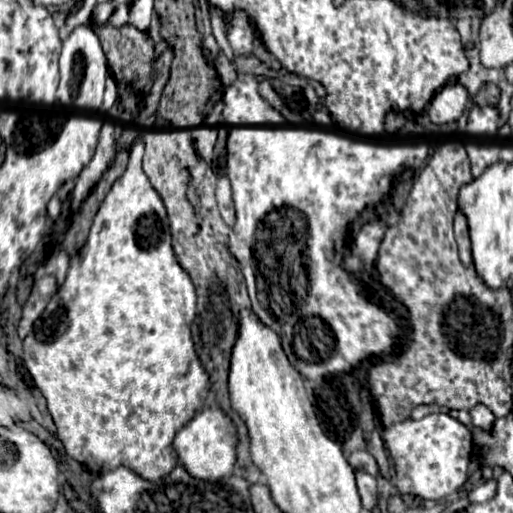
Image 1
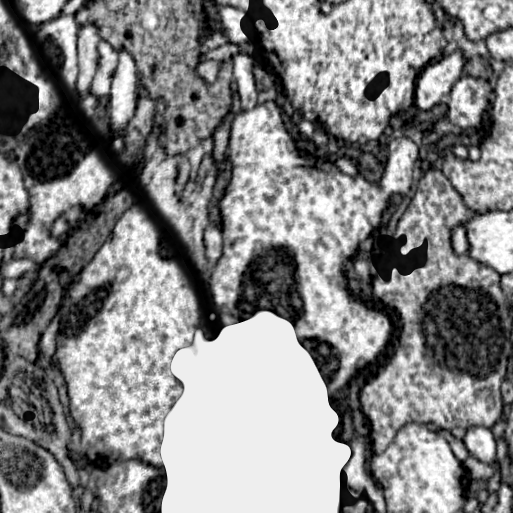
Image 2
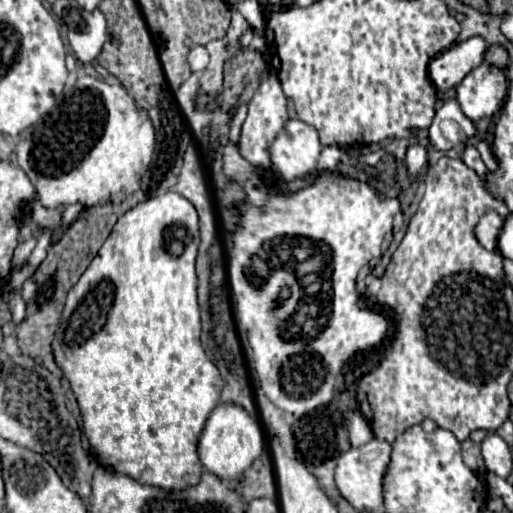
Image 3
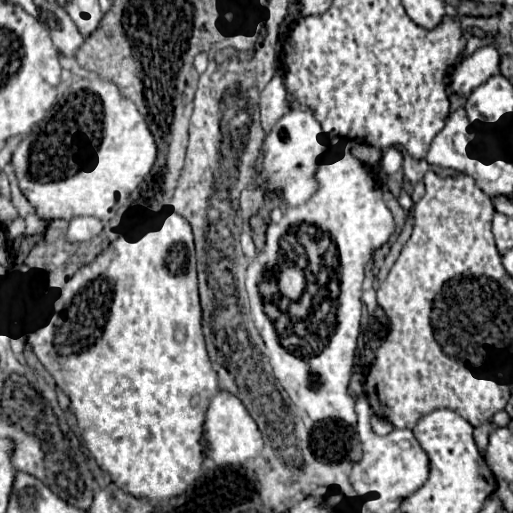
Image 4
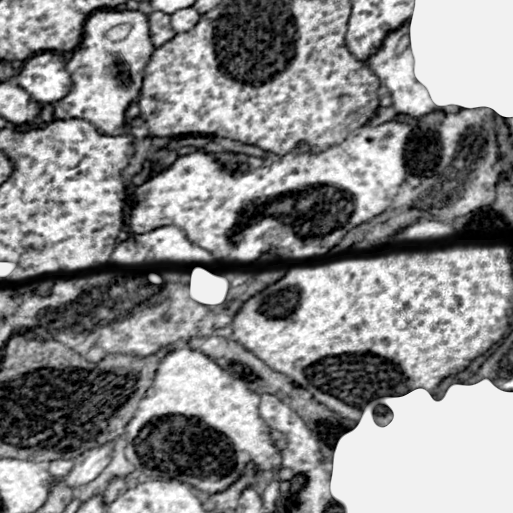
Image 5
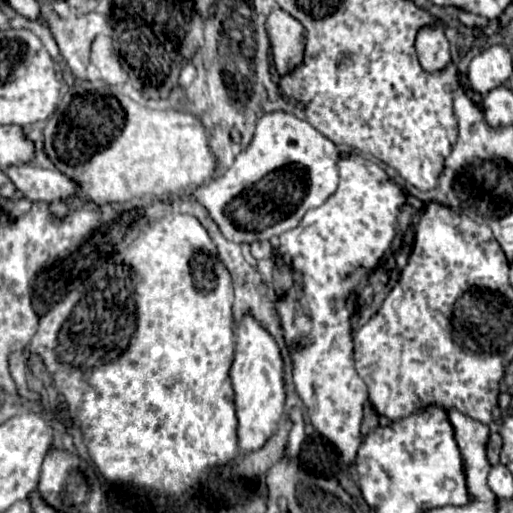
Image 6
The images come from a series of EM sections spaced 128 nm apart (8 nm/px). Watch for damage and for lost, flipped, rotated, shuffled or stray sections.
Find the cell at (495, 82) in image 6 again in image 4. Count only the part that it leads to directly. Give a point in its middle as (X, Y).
(476, 70)

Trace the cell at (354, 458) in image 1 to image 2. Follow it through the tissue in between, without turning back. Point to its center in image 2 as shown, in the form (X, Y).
(354, 476)

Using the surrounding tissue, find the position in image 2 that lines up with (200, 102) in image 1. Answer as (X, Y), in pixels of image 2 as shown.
(195, 117)

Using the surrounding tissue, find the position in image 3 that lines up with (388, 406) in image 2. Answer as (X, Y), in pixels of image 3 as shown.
(388, 405)

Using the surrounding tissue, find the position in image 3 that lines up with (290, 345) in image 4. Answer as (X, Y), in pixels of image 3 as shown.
(278, 348)

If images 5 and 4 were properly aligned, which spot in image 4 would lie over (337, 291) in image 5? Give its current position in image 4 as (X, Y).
(184, 322)

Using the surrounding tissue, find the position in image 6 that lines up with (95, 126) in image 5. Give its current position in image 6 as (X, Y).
(444, 145)

